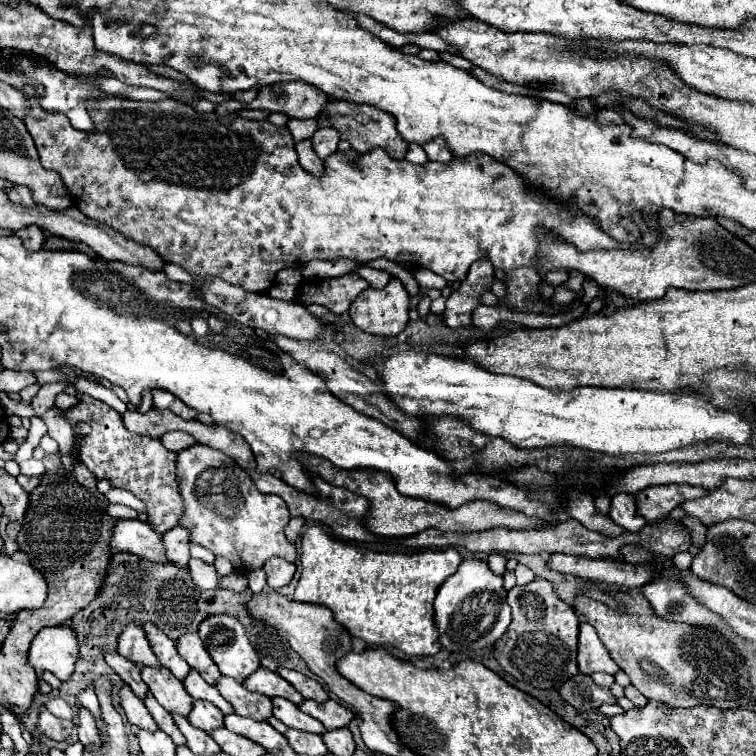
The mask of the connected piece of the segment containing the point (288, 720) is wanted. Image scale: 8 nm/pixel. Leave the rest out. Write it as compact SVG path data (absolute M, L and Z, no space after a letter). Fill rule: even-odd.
M271 698L271 702L273 702L273 716L277 720L281 720L283 724L297 728L297 730L303 730L303 732L313 732L313 734L325 732L325 726L321 722L317 722L315 718L303 714L297 704L293 704L285 698Z

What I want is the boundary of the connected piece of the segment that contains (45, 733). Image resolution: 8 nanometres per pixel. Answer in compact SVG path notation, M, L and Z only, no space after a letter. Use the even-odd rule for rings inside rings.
M41 706L39 720L37 720L37 732L39 732L39 736L61 742L61 740L69 738L69 734L71 734L73 728L75 728L75 724L71 720L57 718L55 714L51 714L47 710L47 706Z

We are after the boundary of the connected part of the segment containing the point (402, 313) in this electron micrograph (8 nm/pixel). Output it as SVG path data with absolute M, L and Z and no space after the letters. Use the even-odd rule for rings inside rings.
M391 278L383 290L363 290L351 304L349 316L363 332L395 336L407 326L407 310L409 294L397 278Z

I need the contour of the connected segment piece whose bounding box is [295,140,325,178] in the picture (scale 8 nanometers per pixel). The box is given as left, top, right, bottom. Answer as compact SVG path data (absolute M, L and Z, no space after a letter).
M303 140L297 146L297 154L299 154L299 164L313 176L323 176L323 160L319 160L319 156L315 156L315 150L311 148L311 140Z

